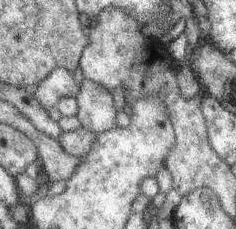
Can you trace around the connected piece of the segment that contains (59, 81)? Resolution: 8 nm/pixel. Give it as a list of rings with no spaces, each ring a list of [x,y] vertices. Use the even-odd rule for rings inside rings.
[[[55,68],[37,84],[33,95],[38,104],[47,110],[49,107],[55,106],[62,97],[76,97],[79,90],[80,87],[75,85],[73,73],[63,68]]]

